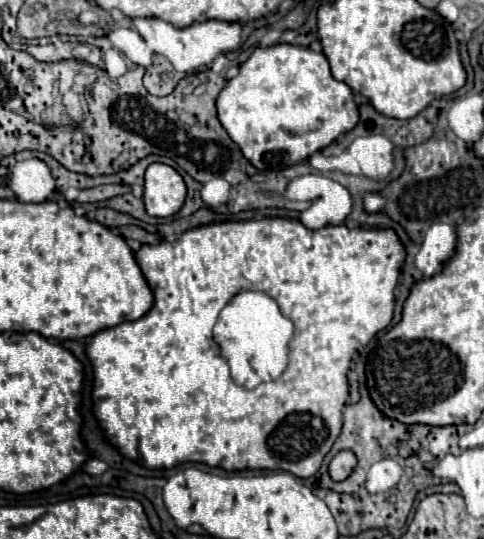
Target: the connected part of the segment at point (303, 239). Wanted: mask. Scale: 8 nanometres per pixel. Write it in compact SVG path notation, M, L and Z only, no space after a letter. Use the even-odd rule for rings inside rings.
M265 217L265 219L251 219L244 221L225 221L225 223L209 223L195 229L185 231L177 241L161 241L153 245L141 245L139 251L135 251L135 261L139 269L143 271L143 277L153 291L153 307L137 321L125 321L115 327L103 329L95 335L91 335L87 343L87 357L93 365L93 389L91 389L91 401L93 401L93 415L99 421L99 427L103 429L105 437L111 445L117 447L121 455L127 459L147 467L147 469L171 469L181 463L205 463L209 467L221 467L225 471L241 471L241 469L273 469L273 471L287 471L301 479L307 479L317 473L323 457L333 447L335 439L341 433L341 409L349 395L349 383L347 383L347 371L351 367L351 359L357 353L357 349L365 347L381 329L385 329L393 319L393 307L395 297L393 289L399 279L399 271L405 259L405 249L391 229L347 229L345 225L335 227L323 227L323 229L307 229L301 221L283 219L283 217ZM243 291L263 291L275 303L279 305L281 313L293 323L293 337L289 341L289 365L281 373L281 377L261 383L255 389L245 389L237 385L229 375L227 359L221 353L221 347L213 341L213 327L217 323L217 317L221 309Z

